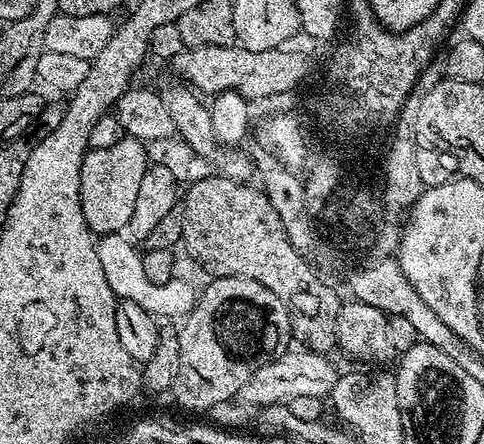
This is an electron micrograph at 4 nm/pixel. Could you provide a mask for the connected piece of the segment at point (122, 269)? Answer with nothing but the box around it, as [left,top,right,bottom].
[97,233,198,321]

